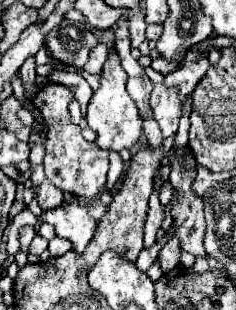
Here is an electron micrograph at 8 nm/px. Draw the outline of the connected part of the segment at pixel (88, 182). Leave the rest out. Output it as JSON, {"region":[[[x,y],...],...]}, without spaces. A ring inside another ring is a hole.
{"region":[[[51,84],[37,92],[33,104],[41,110],[47,124],[47,148],[45,148],[45,176],[51,184],[71,194],[83,198],[97,198],[103,192],[105,176],[109,170],[109,152],[97,148],[93,142],[87,142],[81,136],[81,128],[75,126],[69,118],[67,104],[73,98],[71,88],[63,84]]]}

